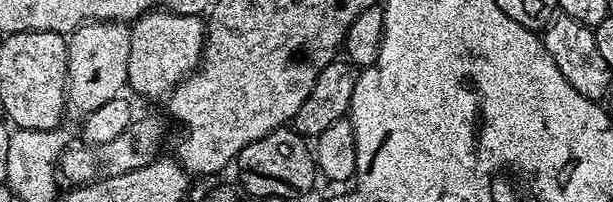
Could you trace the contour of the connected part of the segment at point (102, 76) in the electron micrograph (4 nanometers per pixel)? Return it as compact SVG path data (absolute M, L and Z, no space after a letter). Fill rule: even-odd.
M91 21L69 34L65 116L86 117L105 107L128 85L130 25L120 21Z

